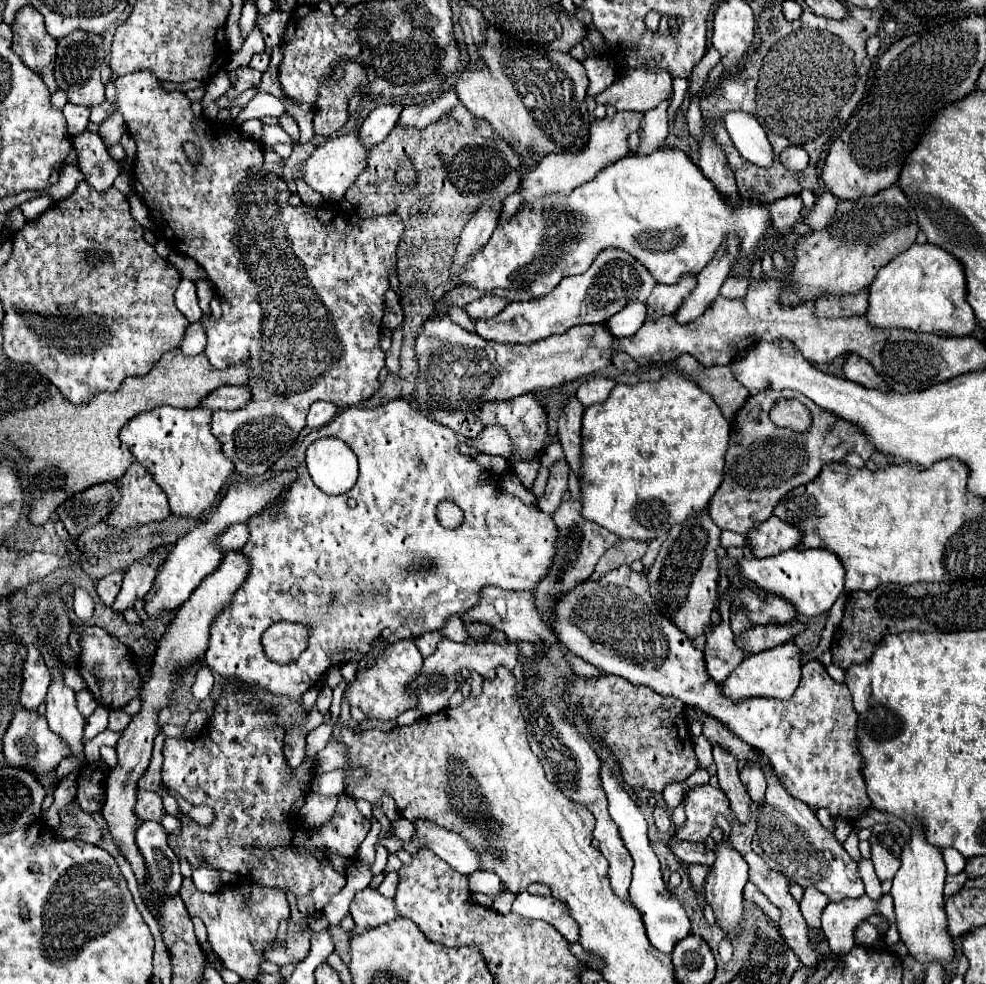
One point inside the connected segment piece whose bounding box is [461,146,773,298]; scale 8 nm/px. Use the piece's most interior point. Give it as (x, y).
(660, 208)

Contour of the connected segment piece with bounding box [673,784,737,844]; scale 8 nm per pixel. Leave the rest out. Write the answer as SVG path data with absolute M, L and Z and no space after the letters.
M703 784L695 786L687 792L685 800L685 812L687 822L685 826L677 828L673 834L673 840L687 840L687 842L707 842L713 828L717 826L717 814L725 816L729 824L737 822L735 814L731 812L731 806L727 802L727 796L719 786Z

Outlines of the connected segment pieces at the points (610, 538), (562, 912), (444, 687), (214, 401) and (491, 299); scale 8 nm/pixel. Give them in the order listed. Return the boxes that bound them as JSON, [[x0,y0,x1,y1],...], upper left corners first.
[[533,498,619,628],[511,892,577,942],[407,638,517,716],[203,386,251,410],[465,296,509,320]]

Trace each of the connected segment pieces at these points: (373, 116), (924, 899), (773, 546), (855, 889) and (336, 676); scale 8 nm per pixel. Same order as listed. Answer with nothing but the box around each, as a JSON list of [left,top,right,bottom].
[[359,106,403,150],[891,822,953,966],[747,516,803,558],[751,766,865,902],[325,666,343,688]]

